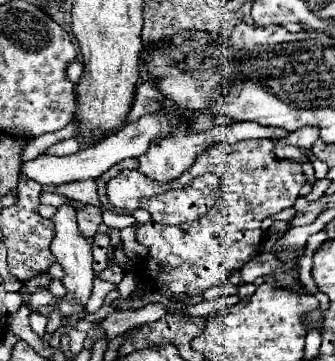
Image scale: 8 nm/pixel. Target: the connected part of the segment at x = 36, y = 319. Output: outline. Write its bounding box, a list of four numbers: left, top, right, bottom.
[29,311,48,341]

